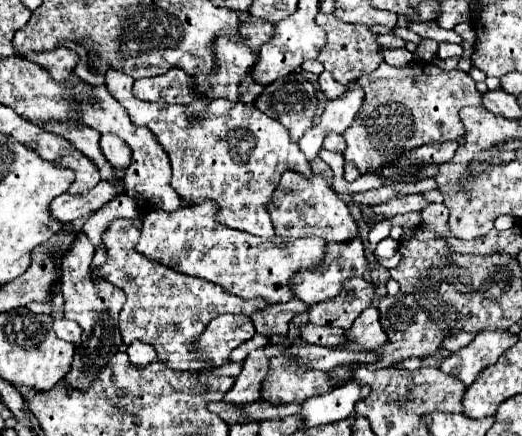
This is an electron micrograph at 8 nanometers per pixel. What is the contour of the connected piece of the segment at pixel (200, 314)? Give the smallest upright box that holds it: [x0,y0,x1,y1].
[91,217,269,371]

